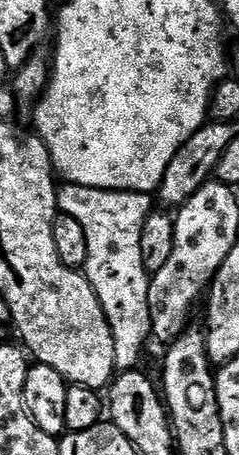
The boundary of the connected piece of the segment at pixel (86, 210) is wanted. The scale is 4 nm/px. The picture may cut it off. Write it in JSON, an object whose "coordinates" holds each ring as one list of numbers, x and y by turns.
{"coordinates":[[64,183,57,191,58,211,74,216,86,233,88,256,83,273,107,316,115,340,116,371,120,373,136,369,141,364,143,350,151,342,153,333,149,307,151,273,143,264,140,246,144,222,154,209,152,201,154,199,148,194,117,193,69,183]]}

